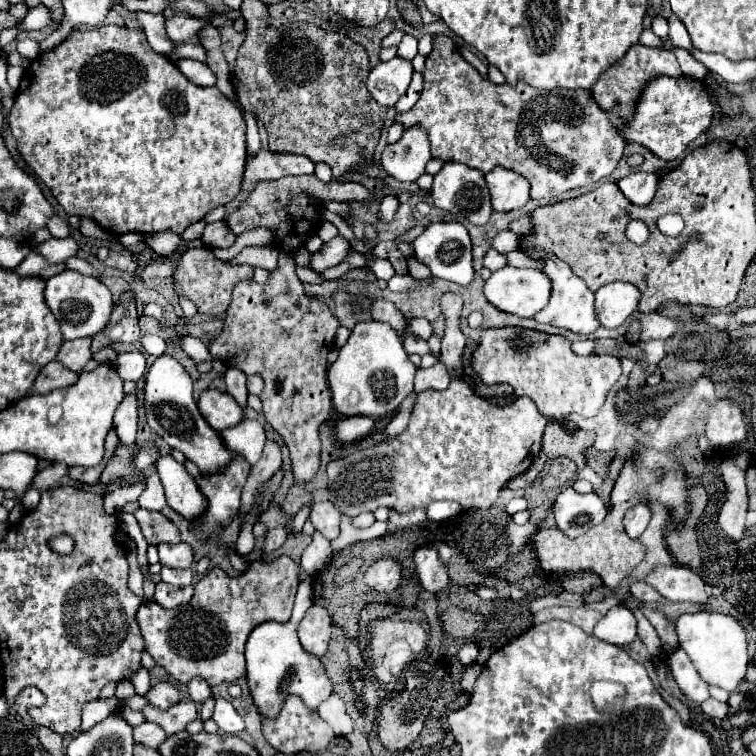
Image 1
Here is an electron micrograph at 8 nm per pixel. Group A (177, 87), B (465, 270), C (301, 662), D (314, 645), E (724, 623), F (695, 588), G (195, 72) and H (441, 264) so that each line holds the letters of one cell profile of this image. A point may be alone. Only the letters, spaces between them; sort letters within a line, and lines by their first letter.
A
B H
C
D
E
F
G

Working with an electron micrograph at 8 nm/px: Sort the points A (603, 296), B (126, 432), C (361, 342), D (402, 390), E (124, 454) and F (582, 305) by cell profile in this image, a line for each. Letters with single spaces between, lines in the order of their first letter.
A
B
C D
E
F

